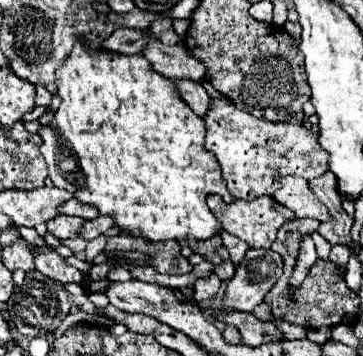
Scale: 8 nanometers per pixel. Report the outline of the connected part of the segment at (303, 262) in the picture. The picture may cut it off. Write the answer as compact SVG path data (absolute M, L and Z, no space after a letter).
M312 236L302 238L302 246L300 246L300 254L298 254L298 264L294 268L294 274L290 276L290 286L300 286L310 270L310 266L314 266L316 262L316 248L312 242Z

